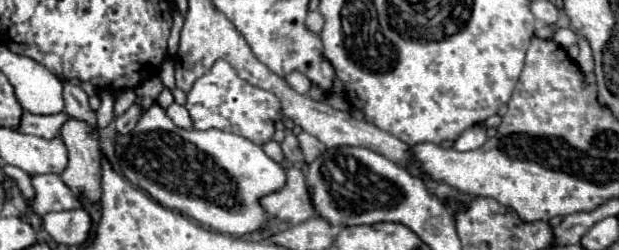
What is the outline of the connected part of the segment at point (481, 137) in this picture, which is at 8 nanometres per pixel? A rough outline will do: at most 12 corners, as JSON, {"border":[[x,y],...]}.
{"border":[[485,125],[463,131],[455,151],[473,151],[487,141]]}

